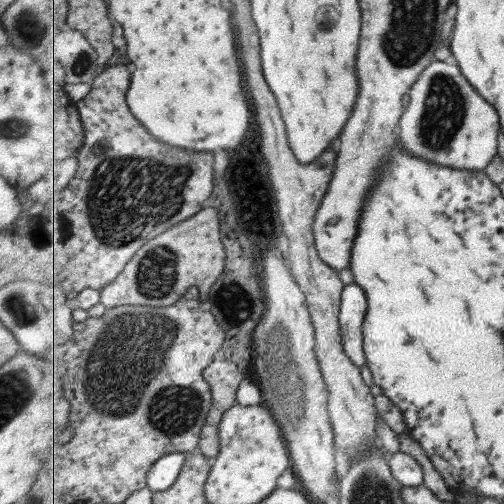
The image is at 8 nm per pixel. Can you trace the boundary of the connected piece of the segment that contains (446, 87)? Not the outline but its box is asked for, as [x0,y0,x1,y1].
[397,60,502,172]

